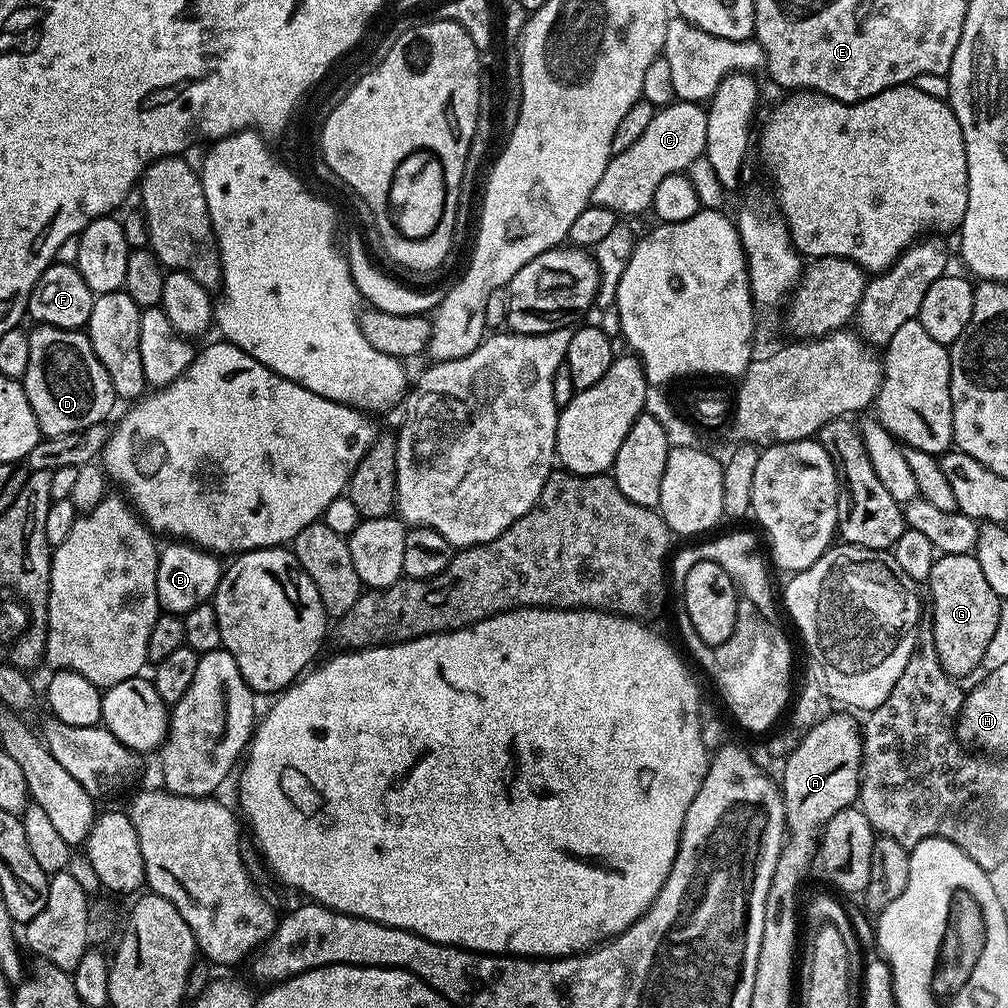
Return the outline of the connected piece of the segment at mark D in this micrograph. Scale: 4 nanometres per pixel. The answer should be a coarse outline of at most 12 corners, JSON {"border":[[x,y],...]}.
{"border":[[28,332],[41,433],[105,423],[118,397],[87,335]]}

